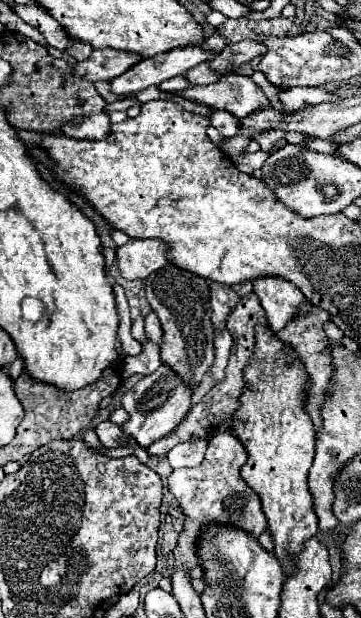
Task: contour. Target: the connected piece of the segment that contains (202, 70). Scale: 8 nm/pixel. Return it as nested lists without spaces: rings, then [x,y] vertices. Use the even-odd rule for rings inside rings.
[[[203,63],[203,65],[197,65],[197,67],[189,69],[189,73],[185,75],[185,79],[187,79],[191,85],[207,85],[207,83],[219,81],[221,75],[217,75],[215,71],[209,71],[207,63]]]

